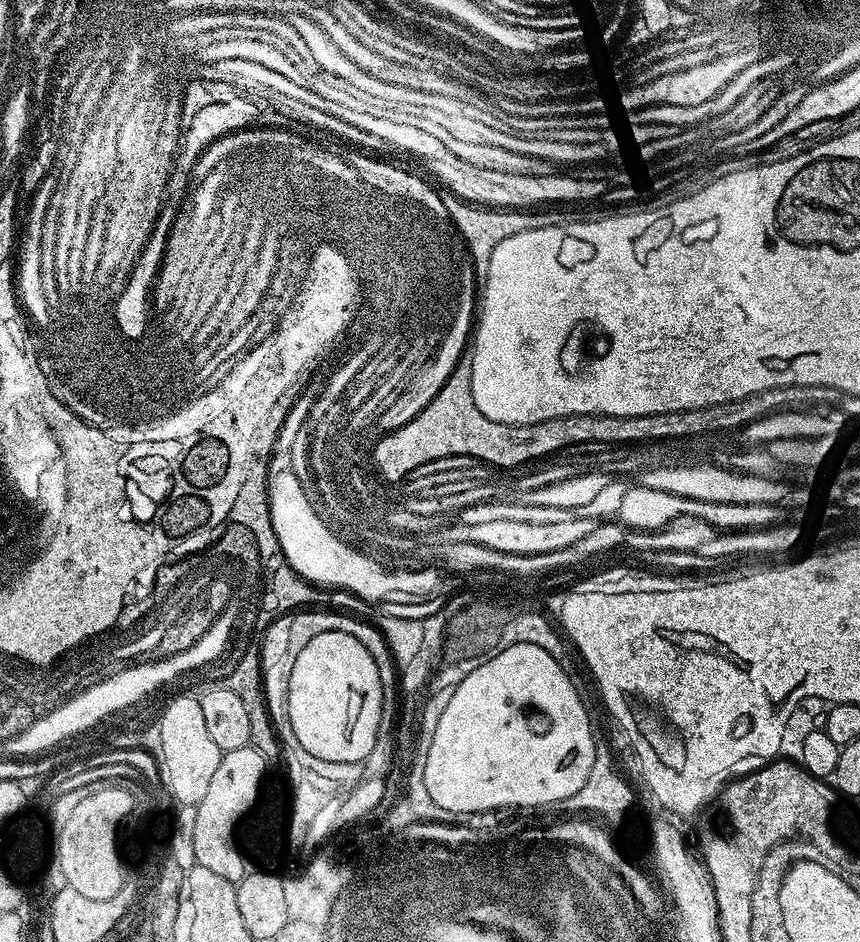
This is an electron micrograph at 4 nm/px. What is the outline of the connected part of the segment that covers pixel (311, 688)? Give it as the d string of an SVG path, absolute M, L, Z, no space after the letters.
M322 633L291 661L287 677L290 726L304 749L328 764L367 761L383 706L383 684L370 651L350 634Z

